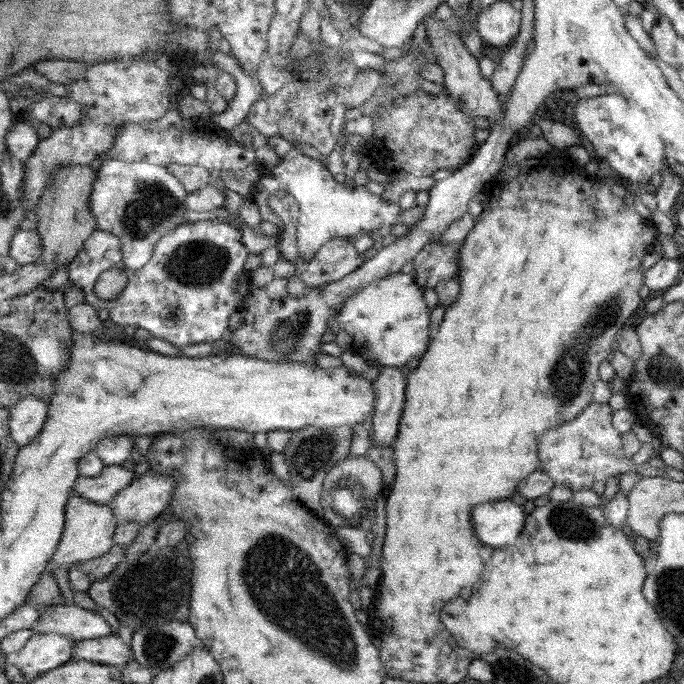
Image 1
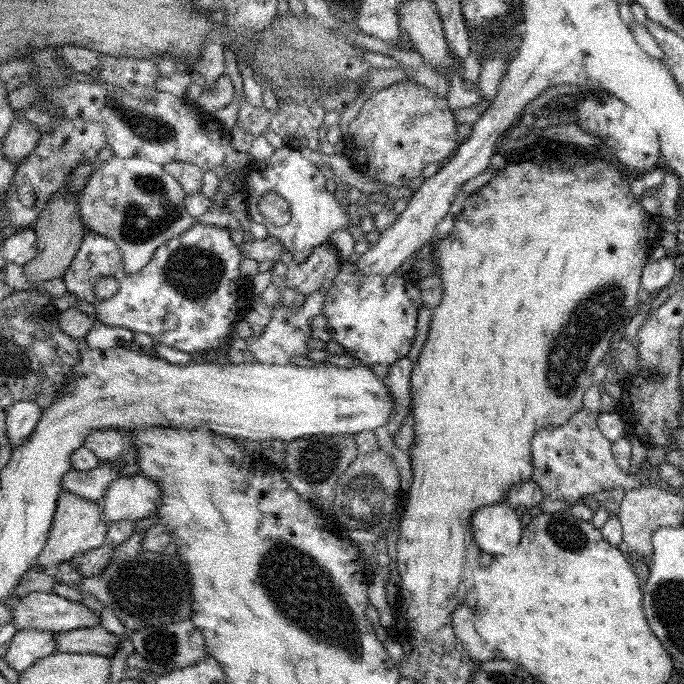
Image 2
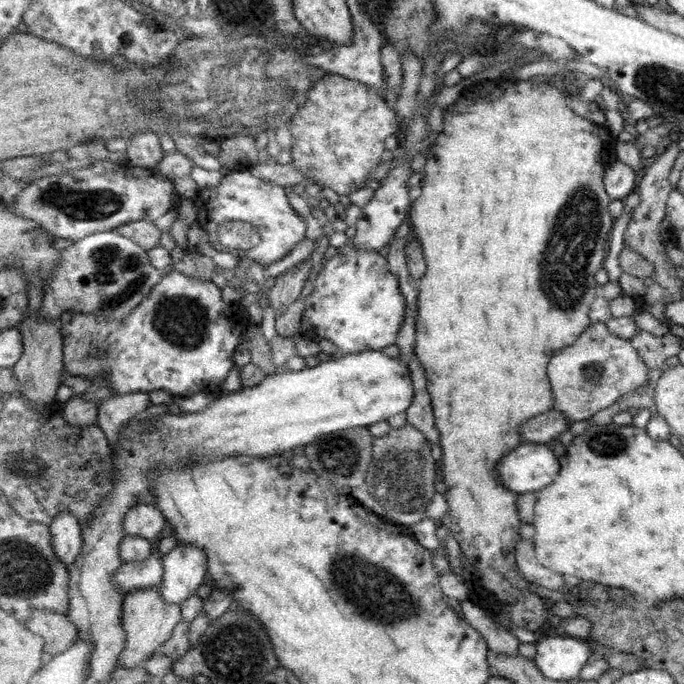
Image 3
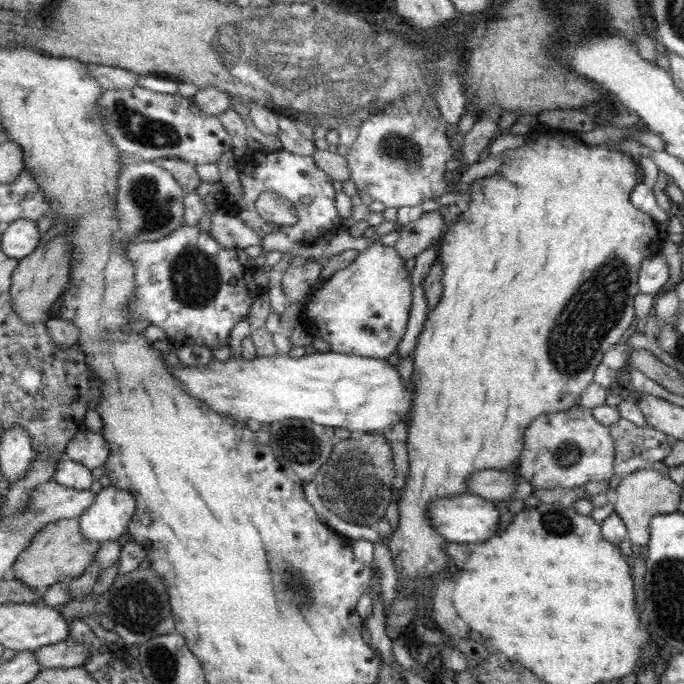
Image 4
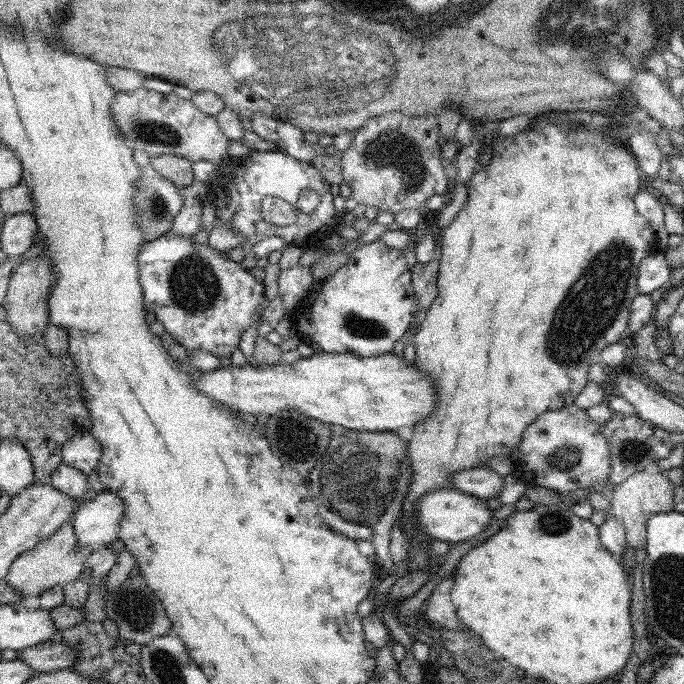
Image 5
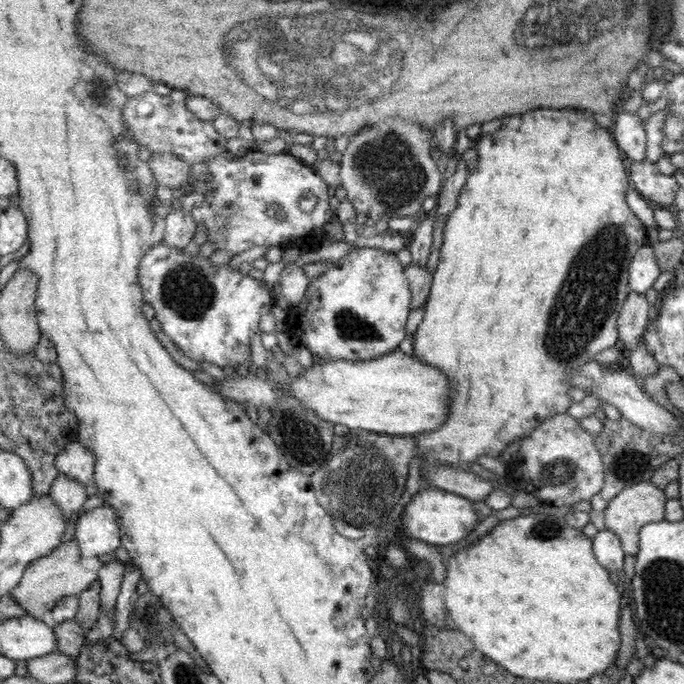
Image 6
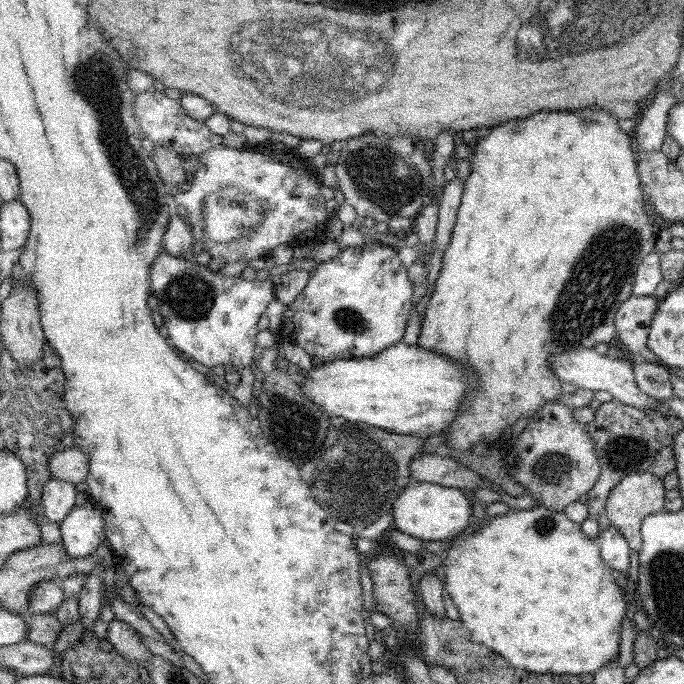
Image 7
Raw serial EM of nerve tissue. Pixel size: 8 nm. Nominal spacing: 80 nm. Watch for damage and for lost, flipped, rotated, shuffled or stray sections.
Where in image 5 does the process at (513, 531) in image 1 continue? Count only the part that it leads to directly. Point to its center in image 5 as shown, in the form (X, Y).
(450, 516)

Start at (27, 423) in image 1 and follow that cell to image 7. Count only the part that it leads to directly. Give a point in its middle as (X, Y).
(5, 481)

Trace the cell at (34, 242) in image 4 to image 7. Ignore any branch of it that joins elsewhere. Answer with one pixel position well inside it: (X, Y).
(16, 226)

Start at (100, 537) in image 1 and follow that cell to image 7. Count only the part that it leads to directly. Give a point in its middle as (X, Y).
(12, 585)

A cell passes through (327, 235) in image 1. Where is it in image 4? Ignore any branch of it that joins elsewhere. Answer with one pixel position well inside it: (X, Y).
(295, 177)

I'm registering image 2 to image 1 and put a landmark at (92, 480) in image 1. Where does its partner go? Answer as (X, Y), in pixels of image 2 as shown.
(91, 472)

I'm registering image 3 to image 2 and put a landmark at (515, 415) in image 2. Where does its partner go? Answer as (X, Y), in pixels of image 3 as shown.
(529, 354)

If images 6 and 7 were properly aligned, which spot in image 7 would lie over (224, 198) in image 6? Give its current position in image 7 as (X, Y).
(226, 198)

